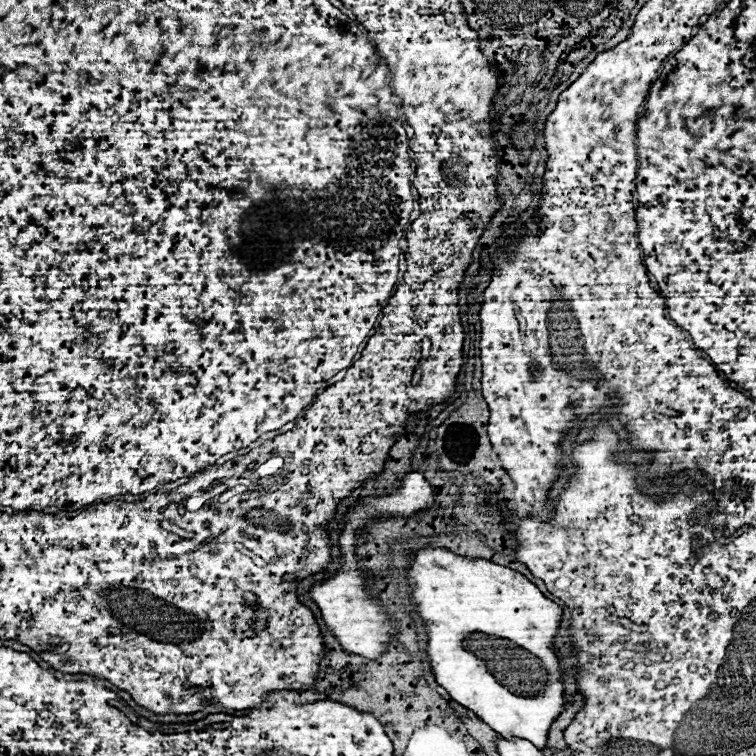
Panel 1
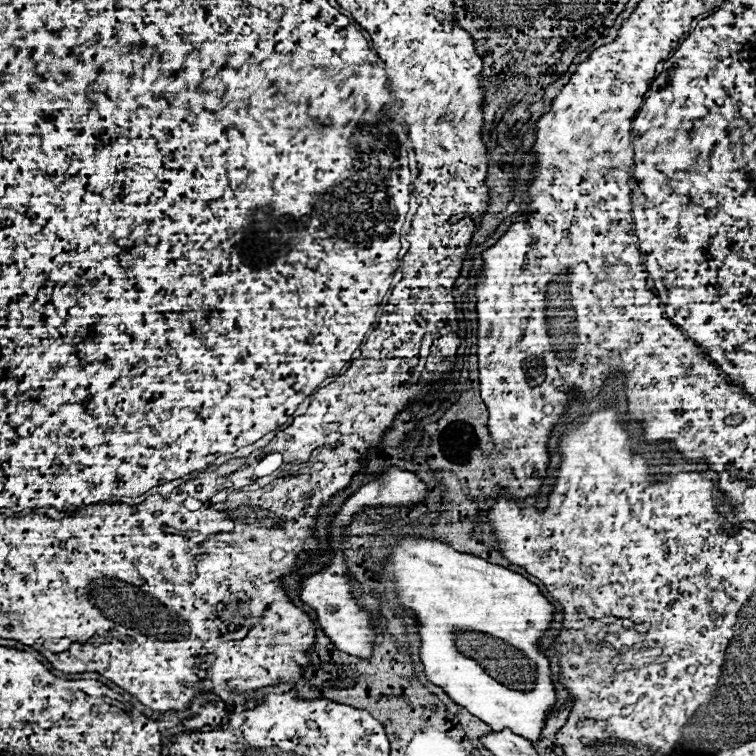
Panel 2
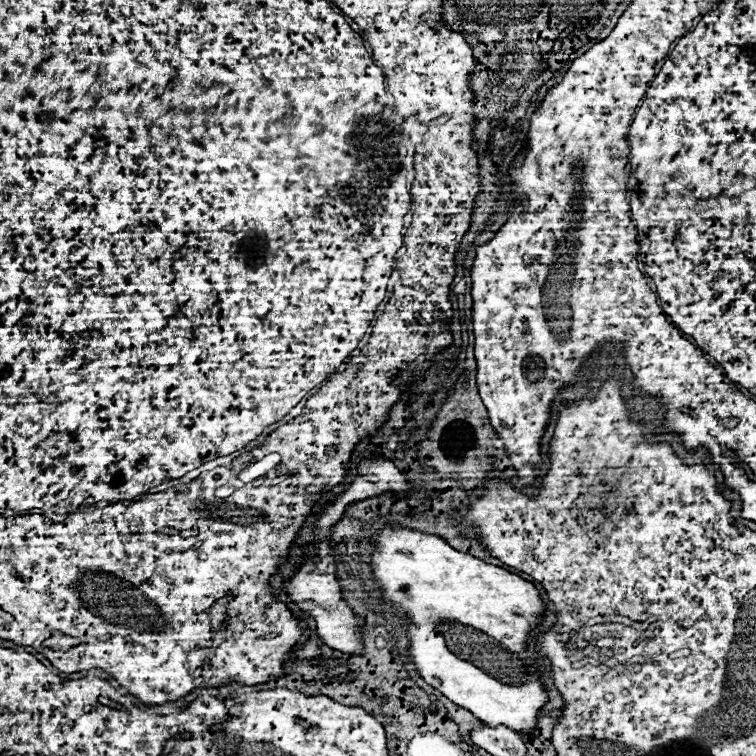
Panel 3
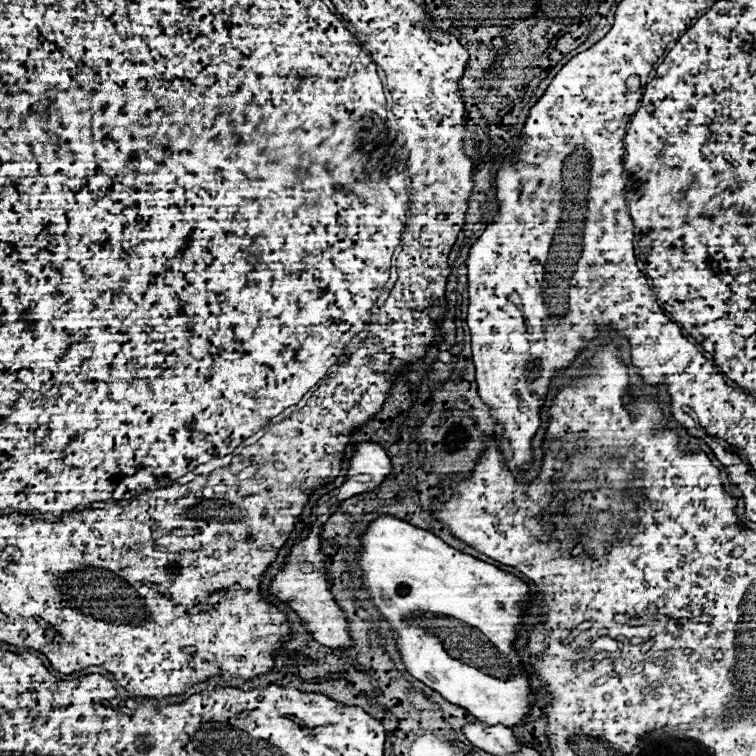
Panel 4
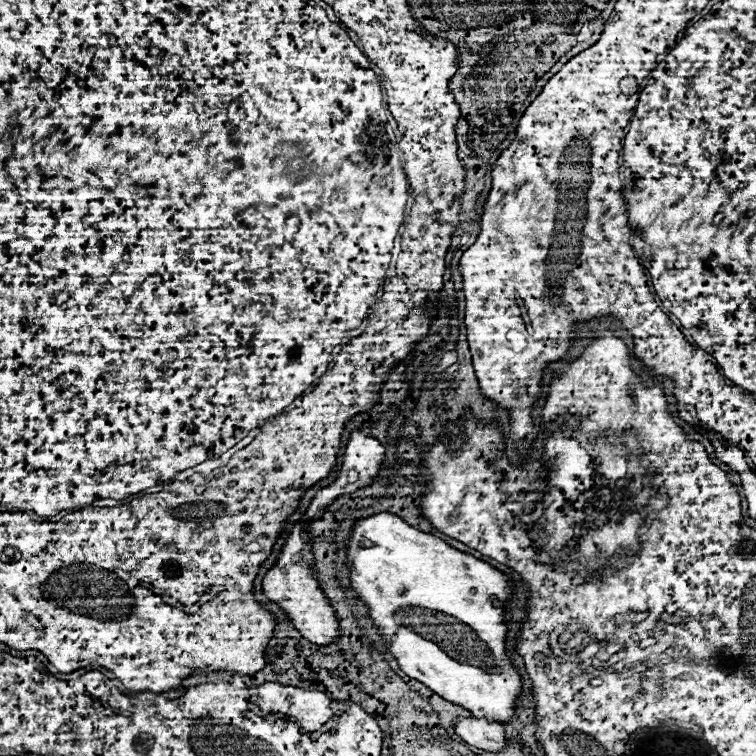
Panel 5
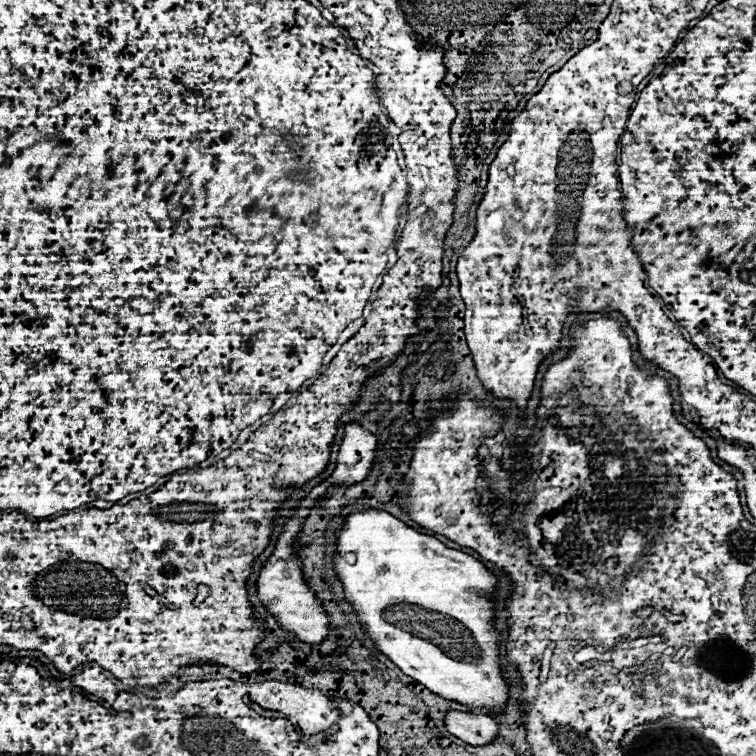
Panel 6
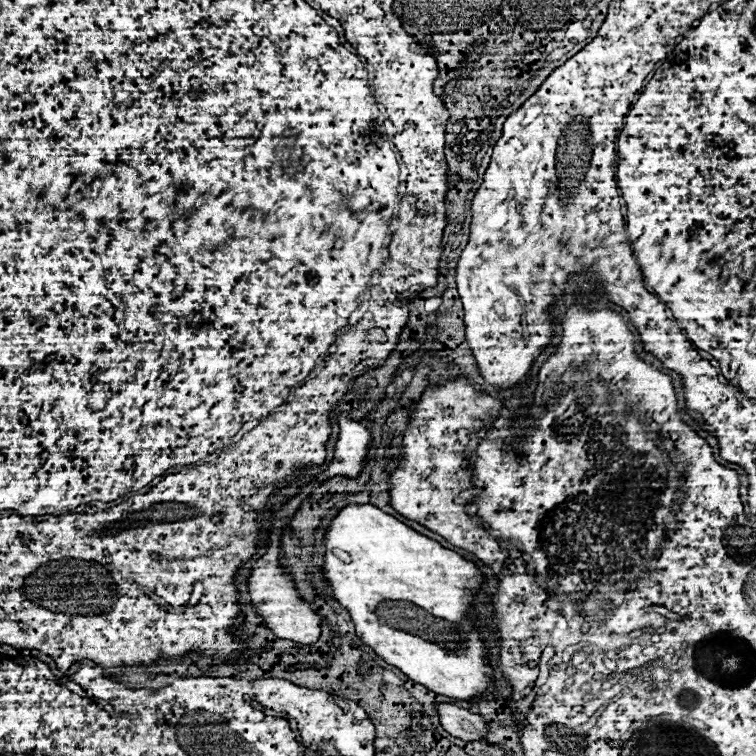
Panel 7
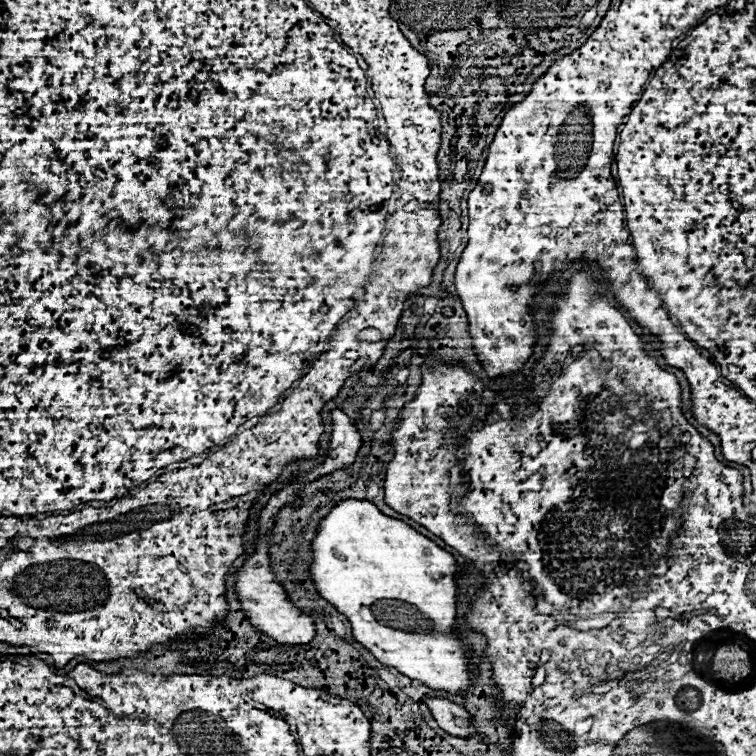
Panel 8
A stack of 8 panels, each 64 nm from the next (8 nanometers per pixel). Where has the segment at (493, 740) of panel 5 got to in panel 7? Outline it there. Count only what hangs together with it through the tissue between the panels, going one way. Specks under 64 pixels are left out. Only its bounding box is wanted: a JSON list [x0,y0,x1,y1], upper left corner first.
[438,704,490,742]

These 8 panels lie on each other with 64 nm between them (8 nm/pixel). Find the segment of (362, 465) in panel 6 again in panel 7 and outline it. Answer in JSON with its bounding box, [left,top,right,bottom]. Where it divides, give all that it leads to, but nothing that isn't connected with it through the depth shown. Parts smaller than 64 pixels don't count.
[276,416,372,518]

